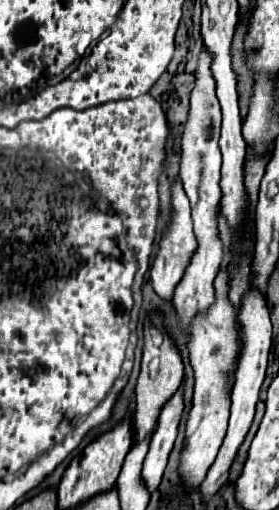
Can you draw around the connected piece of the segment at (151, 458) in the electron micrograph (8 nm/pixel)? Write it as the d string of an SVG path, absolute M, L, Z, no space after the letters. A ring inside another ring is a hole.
M178 390L168 406L164 406L162 414L160 414L160 422L156 432L152 434L152 442L148 448L148 454L144 458L142 464L142 480L148 488L148 492L152 494L156 490L156 486L160 484L162 472L166 468L170 450L174 446L176 434L178 434L178 422L180 422L180 414L182 414L182 390Z

